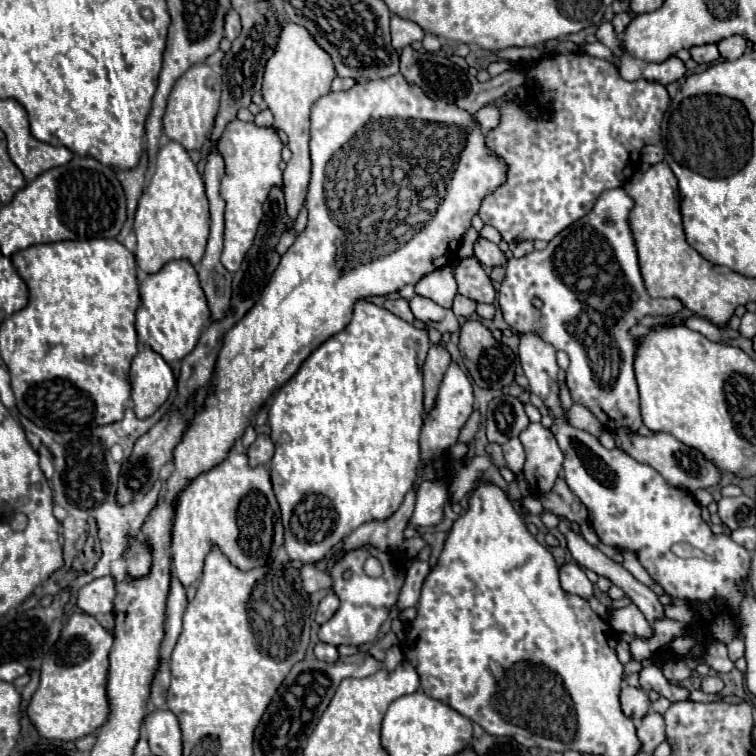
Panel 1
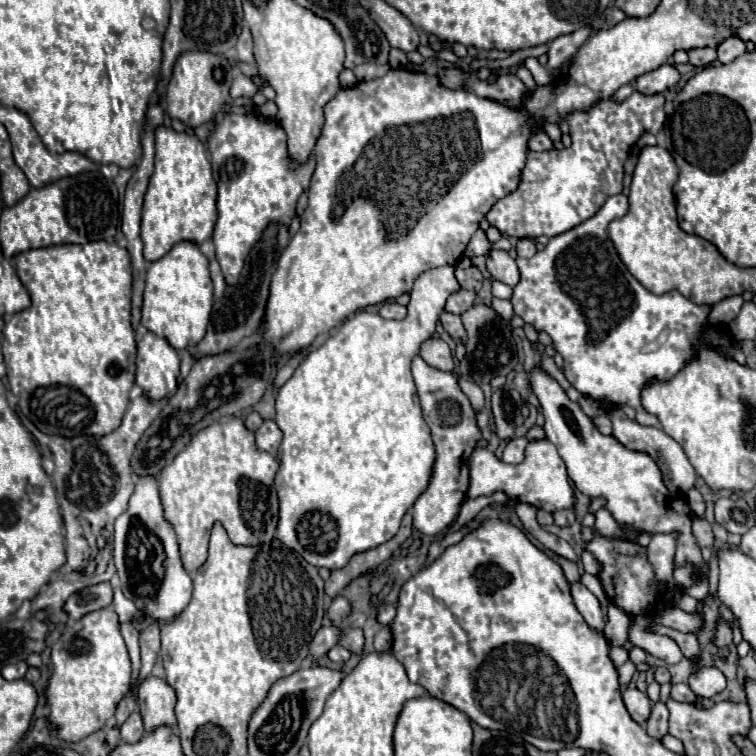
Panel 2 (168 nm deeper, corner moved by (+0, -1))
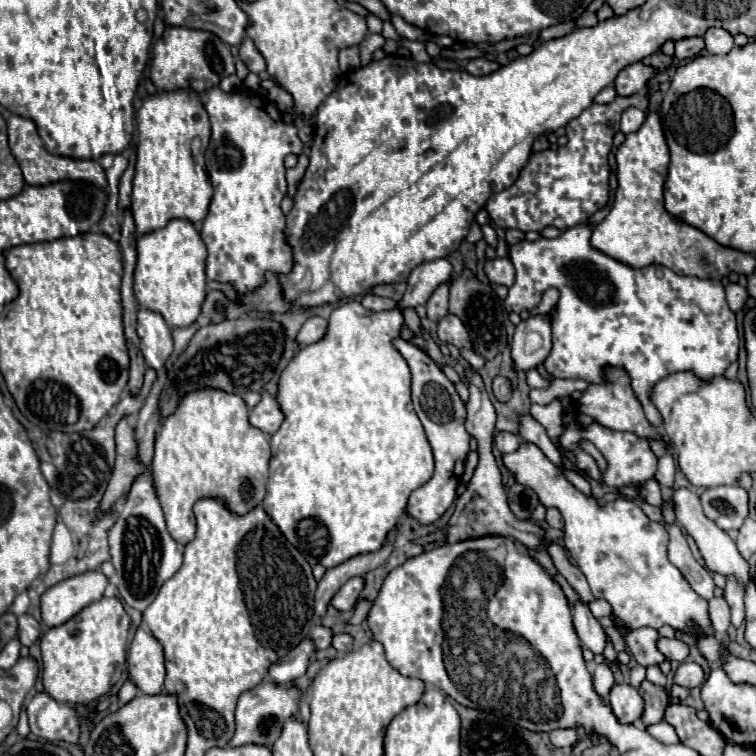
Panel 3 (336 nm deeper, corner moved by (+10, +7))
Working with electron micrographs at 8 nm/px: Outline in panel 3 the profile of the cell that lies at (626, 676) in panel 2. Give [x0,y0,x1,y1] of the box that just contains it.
[590,664,614,700]

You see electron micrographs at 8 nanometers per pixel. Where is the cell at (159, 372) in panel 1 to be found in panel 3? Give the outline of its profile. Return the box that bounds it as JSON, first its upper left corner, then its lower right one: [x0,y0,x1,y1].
[138,308,172,371]

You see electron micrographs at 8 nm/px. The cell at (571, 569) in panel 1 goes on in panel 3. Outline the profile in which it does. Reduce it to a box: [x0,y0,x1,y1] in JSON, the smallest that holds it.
[572,602,606,656]

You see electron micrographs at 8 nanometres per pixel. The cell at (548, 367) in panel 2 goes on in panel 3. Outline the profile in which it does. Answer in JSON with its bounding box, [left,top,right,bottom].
[511,310,552,372]

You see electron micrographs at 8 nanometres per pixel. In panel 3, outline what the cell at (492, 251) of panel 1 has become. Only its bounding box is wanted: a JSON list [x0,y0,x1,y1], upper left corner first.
[484,258,514,288]

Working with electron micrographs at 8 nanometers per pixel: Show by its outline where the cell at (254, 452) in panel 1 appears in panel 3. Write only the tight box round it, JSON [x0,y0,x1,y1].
[250,392,284,434]

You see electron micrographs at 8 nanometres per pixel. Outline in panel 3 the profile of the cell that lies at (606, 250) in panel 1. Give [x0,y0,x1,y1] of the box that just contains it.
[504,224,738,428]

